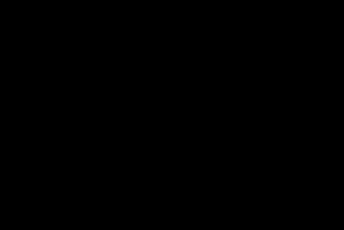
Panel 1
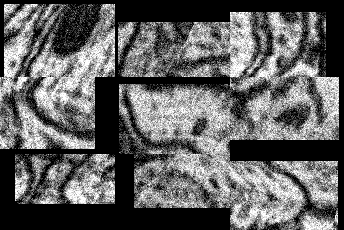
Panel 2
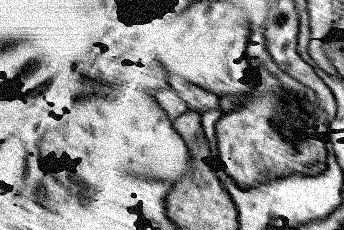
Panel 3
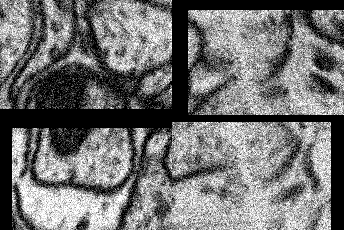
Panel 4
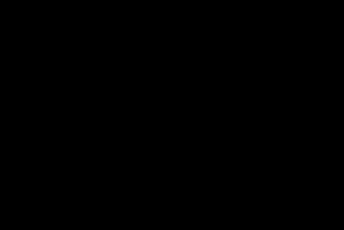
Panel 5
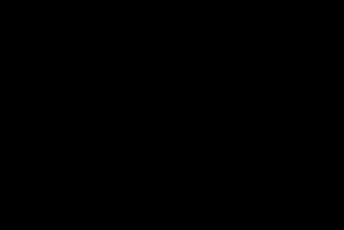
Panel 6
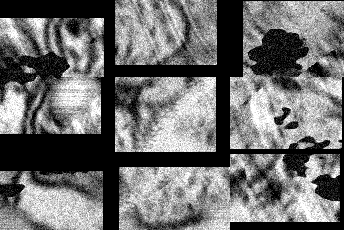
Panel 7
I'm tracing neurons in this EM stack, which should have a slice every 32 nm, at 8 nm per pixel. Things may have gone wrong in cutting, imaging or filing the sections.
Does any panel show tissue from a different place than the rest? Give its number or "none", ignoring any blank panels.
none

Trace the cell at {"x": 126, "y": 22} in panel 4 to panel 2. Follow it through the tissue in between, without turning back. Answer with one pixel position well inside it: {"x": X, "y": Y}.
{"x": 258, "y": 193}

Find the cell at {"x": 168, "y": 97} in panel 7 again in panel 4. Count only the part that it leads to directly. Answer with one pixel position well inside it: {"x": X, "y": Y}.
{"x": 149, "y": 86}

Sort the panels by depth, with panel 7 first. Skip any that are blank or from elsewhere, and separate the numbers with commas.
7, 3, 2, 4

